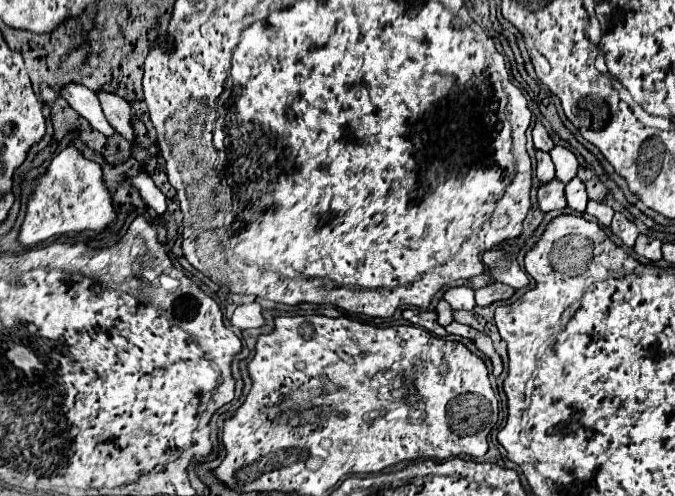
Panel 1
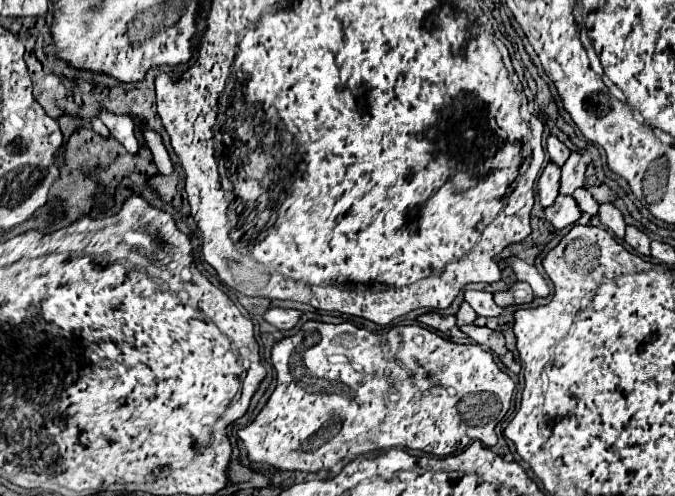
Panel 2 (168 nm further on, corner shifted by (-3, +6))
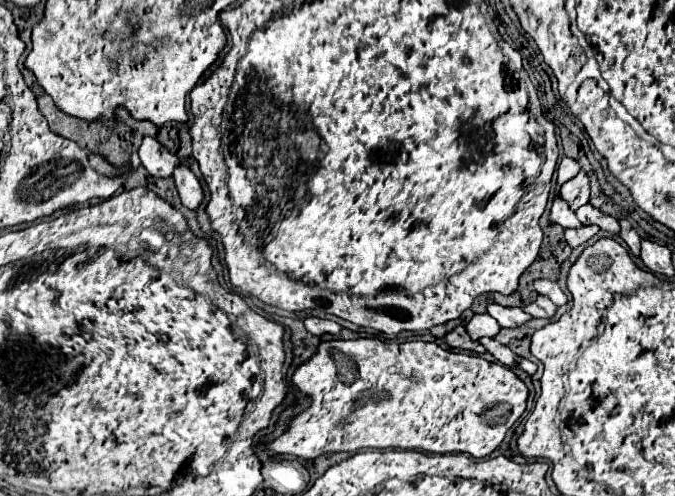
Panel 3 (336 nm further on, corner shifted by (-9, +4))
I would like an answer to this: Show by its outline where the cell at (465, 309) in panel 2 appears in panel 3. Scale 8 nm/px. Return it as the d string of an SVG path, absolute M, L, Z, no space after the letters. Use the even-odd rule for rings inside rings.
M475 315L469 323L467 323L467 333L473 341L479 341L481 337L495 337L499 333L499 325L491 315Z

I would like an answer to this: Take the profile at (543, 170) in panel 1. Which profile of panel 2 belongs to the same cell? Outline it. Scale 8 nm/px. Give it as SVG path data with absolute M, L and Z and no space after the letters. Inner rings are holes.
M553 161L547 163L547 167L543 169L537 187L539 187L539 199L543 207L553 205L557 193L559 193L559 175L561 175L561 167L555 165Z

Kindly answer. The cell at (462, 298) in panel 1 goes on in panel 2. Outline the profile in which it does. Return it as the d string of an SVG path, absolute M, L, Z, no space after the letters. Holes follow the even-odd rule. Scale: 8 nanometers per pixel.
M465 291L463 297L465 297L465 301L475 309L477 315L497 317L497 315L501 313L501 307L495 305L493 295L487 293L487 291Z

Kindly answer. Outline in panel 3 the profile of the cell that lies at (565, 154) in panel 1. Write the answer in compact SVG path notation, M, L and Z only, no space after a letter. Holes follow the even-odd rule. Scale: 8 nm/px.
M581 171L577 177L573 177L571 181L567 181L565 185L561 185L559 189L559 197L569 205L569 209L579 209L581 205L589 203L589 179L587 175Z

